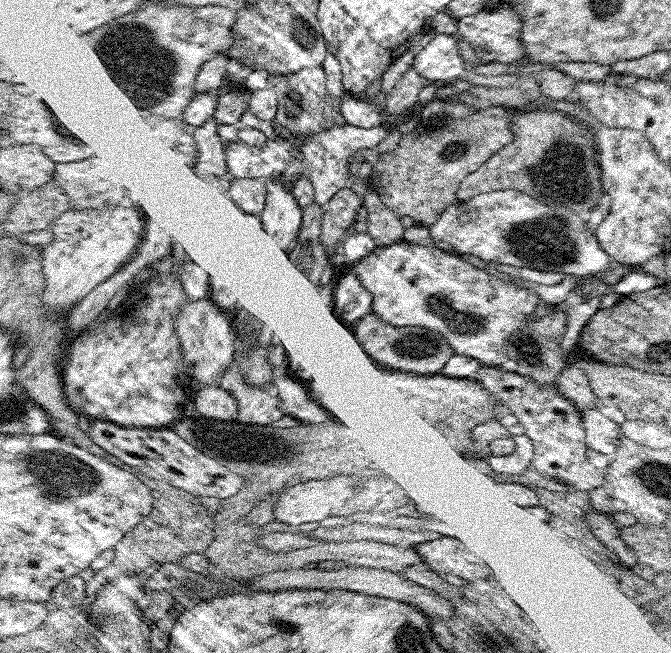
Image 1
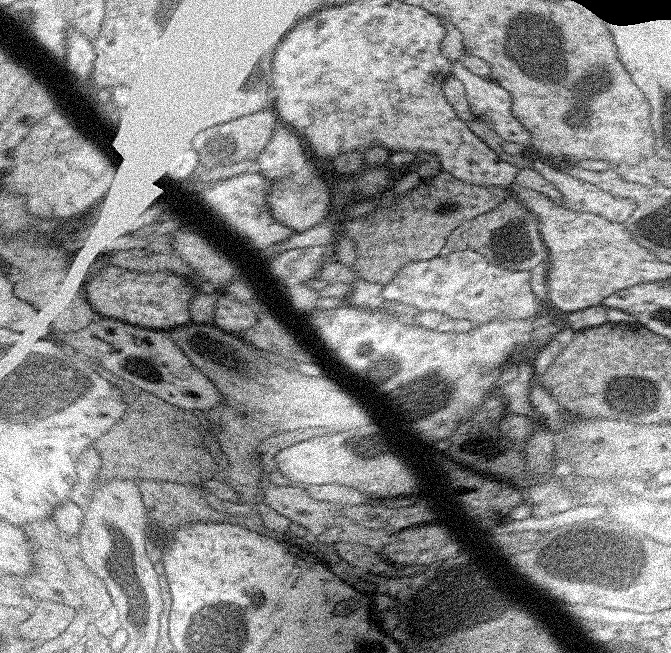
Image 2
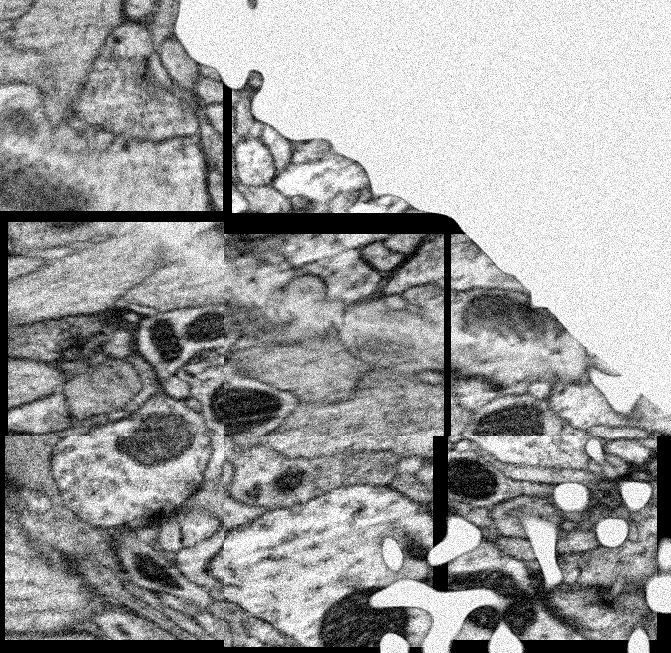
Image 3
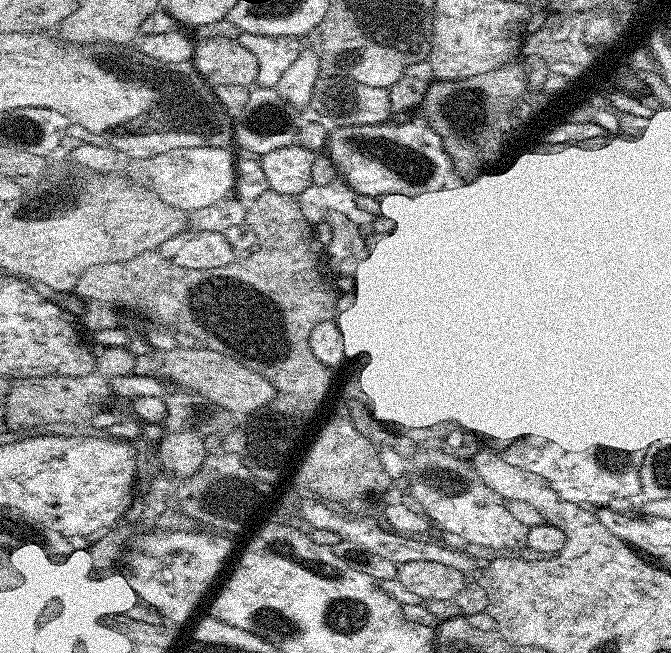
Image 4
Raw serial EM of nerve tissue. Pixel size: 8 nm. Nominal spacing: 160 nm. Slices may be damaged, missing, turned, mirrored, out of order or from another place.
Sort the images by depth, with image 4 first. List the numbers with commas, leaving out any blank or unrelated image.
4, 3, 2, 1

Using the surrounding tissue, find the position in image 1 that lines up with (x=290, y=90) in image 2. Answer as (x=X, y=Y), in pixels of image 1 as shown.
(x=337, y=48)

